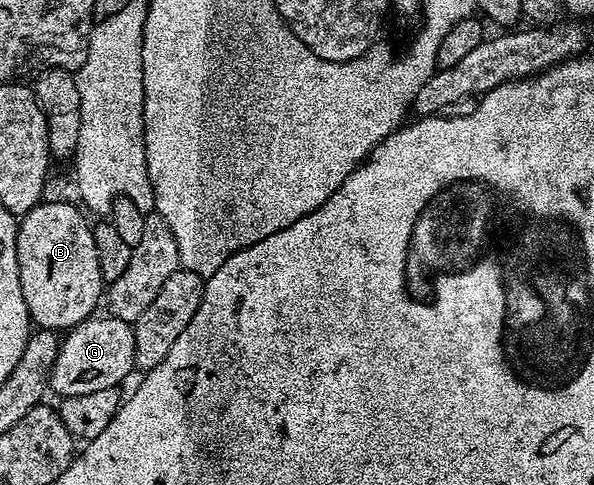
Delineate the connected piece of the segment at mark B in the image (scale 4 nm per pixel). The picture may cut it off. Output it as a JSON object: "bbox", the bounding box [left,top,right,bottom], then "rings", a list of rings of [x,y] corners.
{"bbox":[16,201,106,331],"rings":[[[48,201],[36,205],[28,213],[19,218],[16,230],[16,254],[18,255],[18,275],[22,283],[22,299],[26,299],[28,315],[33,326],[41,329],[51,329],[53,331],[67,331],[73,329],[78,323],[82,323],[86,318],[93,316],[97,312],[96,304],[101,304],[102,294],[105,292],[106,283],[102,279],[102,271],[98,267],[98,247],[94,247],[94,235],[92,225],[78,210],[72,205],[67,205],[64,201]]]}

